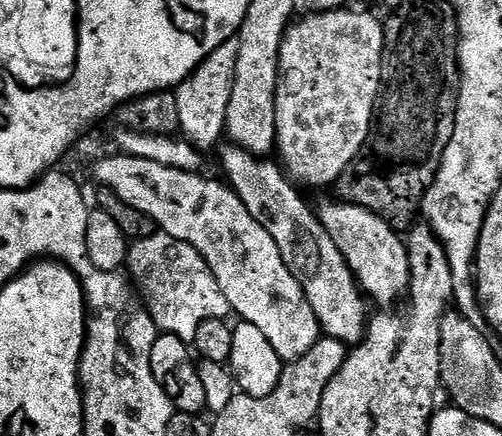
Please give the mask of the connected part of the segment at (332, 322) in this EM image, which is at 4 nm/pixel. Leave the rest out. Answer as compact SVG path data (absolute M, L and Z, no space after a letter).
M229 143L226 146L221 153L224 180L237 192L247 211L251 211L256 221L269 232L271 239L275 239L283 263L287 263L300 281L301 290L307 295L307 303L311 303L311 311L315 311L324 336L333 337L347 347L360 345L371 321L369 309L365 306L367 297L335 239L327 235L314 206L309 206L301 198L302 190L276 160L269 161L273 159L242 149L240 145Z

